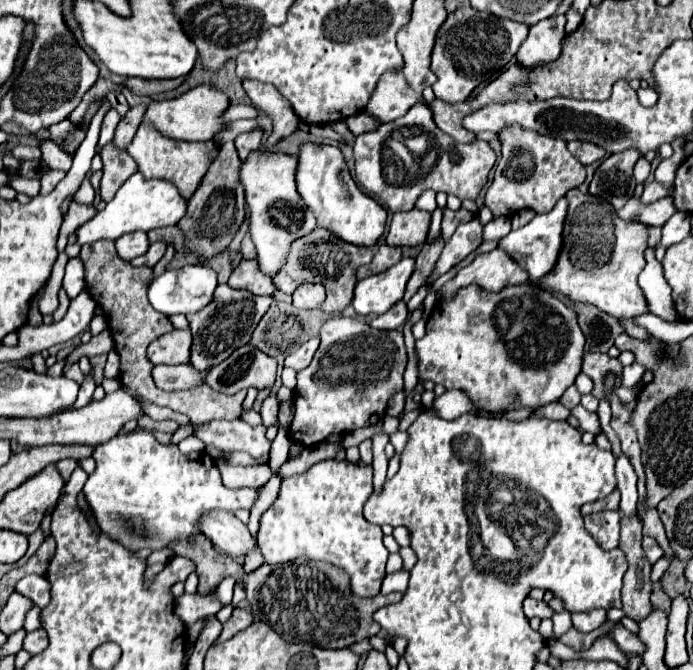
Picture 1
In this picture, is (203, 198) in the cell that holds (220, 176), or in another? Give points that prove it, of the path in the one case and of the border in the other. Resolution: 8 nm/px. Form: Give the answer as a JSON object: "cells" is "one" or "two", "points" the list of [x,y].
{"cells":"one","points":[[209,186]]}

